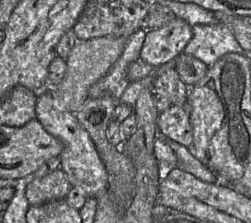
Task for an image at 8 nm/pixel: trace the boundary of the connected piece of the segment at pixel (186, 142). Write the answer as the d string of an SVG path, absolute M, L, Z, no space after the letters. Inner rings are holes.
M172 104L160 112L157 118L157 129L167 138L186 148L192 144L193 131L185 106Z

